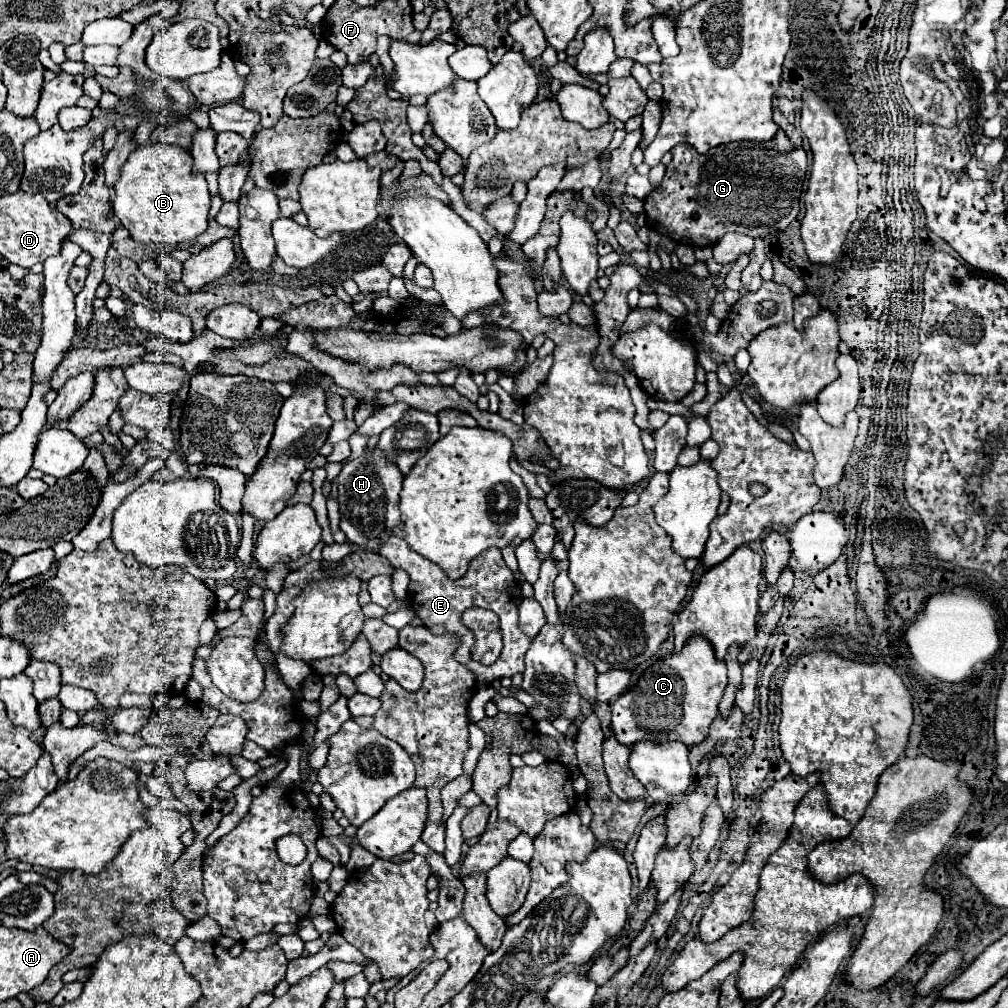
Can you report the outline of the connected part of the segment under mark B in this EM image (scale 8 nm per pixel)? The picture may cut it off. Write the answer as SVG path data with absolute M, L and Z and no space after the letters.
M150 143L134 149L122 165L122 175L114 185L112 209L136 243L194 243L208 229L208 183L204 175L194 173L194 163L186 149Z

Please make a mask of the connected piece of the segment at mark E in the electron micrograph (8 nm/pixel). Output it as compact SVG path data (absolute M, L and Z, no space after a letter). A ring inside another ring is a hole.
M394 535L382 545L380 555L386 557L394 567L402 567L410 575L410 585L408 585L410 605L418 613L418 617L422 617L426 627L434 635L442 635L448 631L448 633L456 633L462 637L460 647L454 655L460 663L468 665L474 671L478 681L492 683L494 679L512 677L514 673L524 671L524 653L528 651L532 639L526 637L518 629L518 605L522 601L522 595L520 595L518 581L514 579L512 571L506 567L504 559L502 559L500 549L486 549L482 555L478 555L478 559L472 561L472 565L468 567L468 571L460 579L450 579L444 573L444 569L434 565L432 561L428 561L420 553L414 553L414 549L410 549L410 545L406 545L406 541L402 541L400 537L394 537ZM470 607L490 609L500 617L500 631L504 635L504 649L502 649L500 657L496 659L496 663L492 663L492 665L482 665L472 659L472 647L474 647L476 639L474 639L472 629L468 629L462 623L462 613Z

